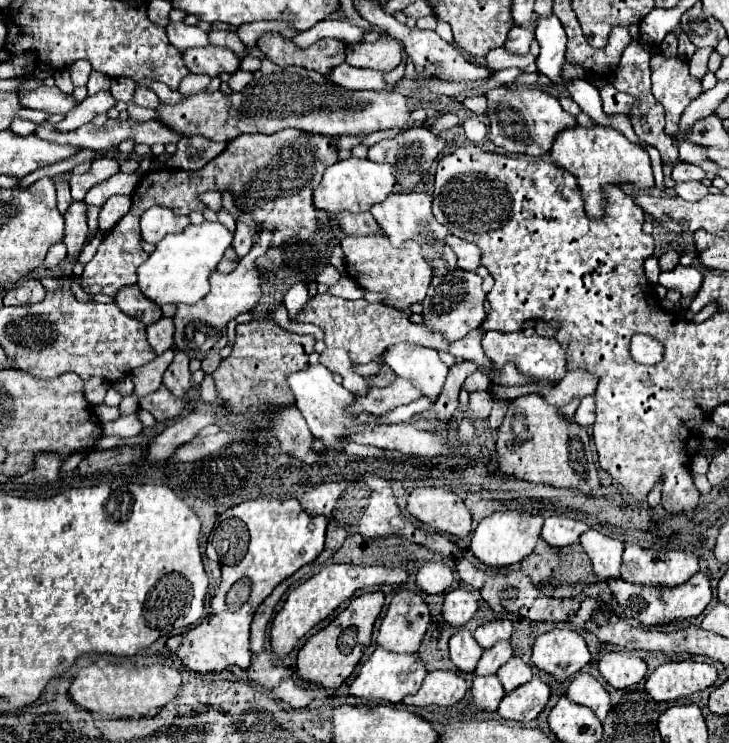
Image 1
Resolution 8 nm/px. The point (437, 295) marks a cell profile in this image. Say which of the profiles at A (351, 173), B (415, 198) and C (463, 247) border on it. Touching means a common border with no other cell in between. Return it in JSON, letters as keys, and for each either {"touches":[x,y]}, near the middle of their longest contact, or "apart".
{"A":"apart","B":{"touches":[445,273]},"C":{"touches":[465,269]}}

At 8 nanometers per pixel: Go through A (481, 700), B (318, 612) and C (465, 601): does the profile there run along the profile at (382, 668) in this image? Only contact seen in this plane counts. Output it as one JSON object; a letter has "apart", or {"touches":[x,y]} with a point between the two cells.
{"A":"apart","B":"apart","C":"apart"}

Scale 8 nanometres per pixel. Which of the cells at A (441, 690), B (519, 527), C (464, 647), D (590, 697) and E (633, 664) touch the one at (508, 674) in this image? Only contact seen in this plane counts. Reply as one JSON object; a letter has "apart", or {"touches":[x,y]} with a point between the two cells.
{"A":"apart","B":"apart","C":"apart","D":"apart","E":"apart"}

